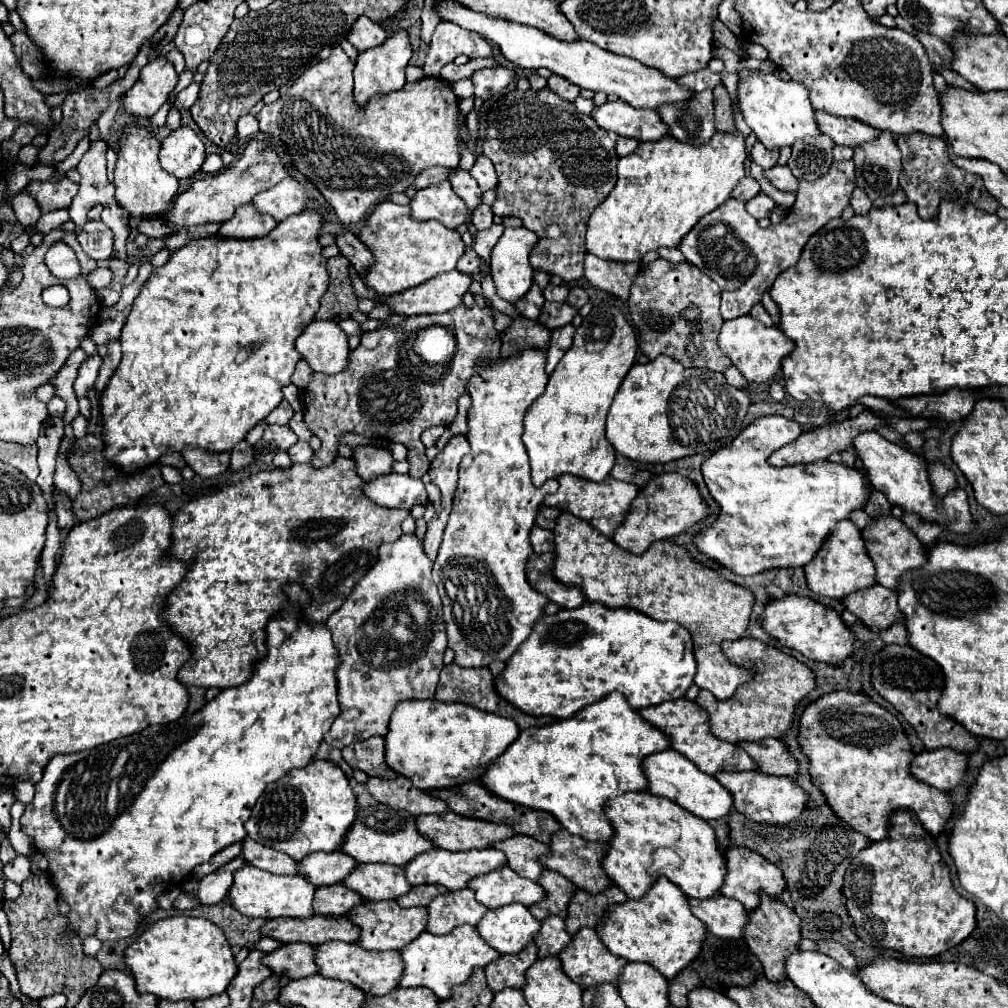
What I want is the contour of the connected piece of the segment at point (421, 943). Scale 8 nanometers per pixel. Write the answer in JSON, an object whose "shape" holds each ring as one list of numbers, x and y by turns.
{"shape":[[458,925,446,935,420,933,420,937,400,949,400,955,404,961,400,987,428,987,438,999,448,999,452,985,468,981,474,967,486,967,500,953,482,941,472,925]]}

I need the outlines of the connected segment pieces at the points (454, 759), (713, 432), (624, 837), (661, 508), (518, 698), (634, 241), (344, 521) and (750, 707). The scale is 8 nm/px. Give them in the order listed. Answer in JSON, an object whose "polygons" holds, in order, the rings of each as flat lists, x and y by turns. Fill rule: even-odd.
{"polygons":[[[410,699,396,705,388,733,386,733,386,763,398,775,404,775,418,789,444,789,460,785,464,781,476,781,482,777,490,761,506,751,506,747,518,737,520,729,512,719,480,711,464,703,446,703,436,699]],[[660,355,646,365,634,365,624,377,606,419,606,439,616,453,640,463,670,463,688,455,716,451,736,439,750,407,750,393,728,385,722,373,686,369,676,359]],[[634,791,610,797,604,805,604,815,608,817,608,823,614,829,614,837,610,839,610,847,602,857,602,869,608,873,610,881,616,887,624,889,628,899,640,899,660,875,668,877,684,891,684,895,694,899,708,899,720,893,726,875,726,861,716,845,714,829,704,819,688,813,674,801,662,797,658,799,646,791]],[[678,473,656,475,644,487,640,487,638,497,632,501,632,507,628,509,624,521,620,523,620,529,614,531,612,541,616,541,616,545,628,549,630,553,642,553,642,549,646,549,646,545,660,541,660,539,670,539,670,537,682,533,690,525,704,519,708,513,710,511,708,511,706,503,702,501,696,485,690,479,686,479]],[[584,603,576,609,560,609,554,615,542,615,532,629,532,637,518,647,518,651,508,659,504,671,494,677,494,687,500,697,528,715,568,719,582,707,604,699,612,691,620,691,632,709,680,699,692,685,694,673,696,661,692,641,690,633,682,625,652,621,634,609,608,609,600,603]],[[716,131,708,143,698,147,670,135,640,143,632,155,620,157,616,187,590,215,586,233,588,253,610,261,640,261,648,251,678,247,684,233,704,213,728,201,730,191,746,175,746,157,746,137,740,131]],[[336,459,332,465,322,467,322,469,312,469,312,465,292,465,288,469,274,469,274,471,264,471,258,475,252,475,244,481,240,481,238,485,228,485,222,491,214,493,214,495,204,495,196,501,186,503,172,519,172,545,168,549,170,557,184,557,184,561,192,561,194,557,194,565,188,567,184,579,180,581,180,585,168,595,164,609,160,611,160,619,168,623,168,627,172,629,172,633,184,637,184,641,192,647,192,659,178,671,178,681,186,687,196,685,196,687,218,687,218,689,228,689,228,687,236,687,242,685,244,681,250,679,252,675,252,663,258,657,266,655,266,625,270,621,272,615,276,615,284,605,286,605,286,597,284,591,280,589,284,583,304,583,310,593,312,593,312,603,306,607,306,615,310,617,312,623,322,623,326,621,336,609,342,607,342,603,346,601,346,597,350,595,350,591,354,589,354,585,360,581,360,577,376,563,378,557,378,547,382,543,388,541,396,541,402,535,400,523,410,515,410,511,406,509,384,509,378,507,372,501,366,501,364,493,362,493,362,485,364,481,356,475,356,467,352,459]],[[742,637,736,641,724,641,722,653,732,665,744,667,754,673,754,677,740,685,738,691,726,699,718,701,712,693,702,691,696,697,696,705,708,713,708,723,712,733,728,743,738,741,760,741,764,737,782,737,794,719,796,705,814,689,814,673,794,659,792,655,768,647,752,637]]]}

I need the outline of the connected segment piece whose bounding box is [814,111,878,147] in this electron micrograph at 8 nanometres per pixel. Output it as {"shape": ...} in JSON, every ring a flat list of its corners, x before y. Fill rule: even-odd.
{"shape":[[814,111,814,121,816,121,818,129,822,133,830,135,836,145,856,147,856,145,862,145,864,141,870,141,878,133,876,129,872,129,870,125,864,125,862,121,836,117,826,111]]}

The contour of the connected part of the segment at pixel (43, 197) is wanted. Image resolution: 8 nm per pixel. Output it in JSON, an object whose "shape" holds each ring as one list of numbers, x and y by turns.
{"shape":[[54,177,50,181,32,181,26,185,26,191,36,199,42,213,54,209,68,209,74,195,78,193,78,183,68,177]]}

